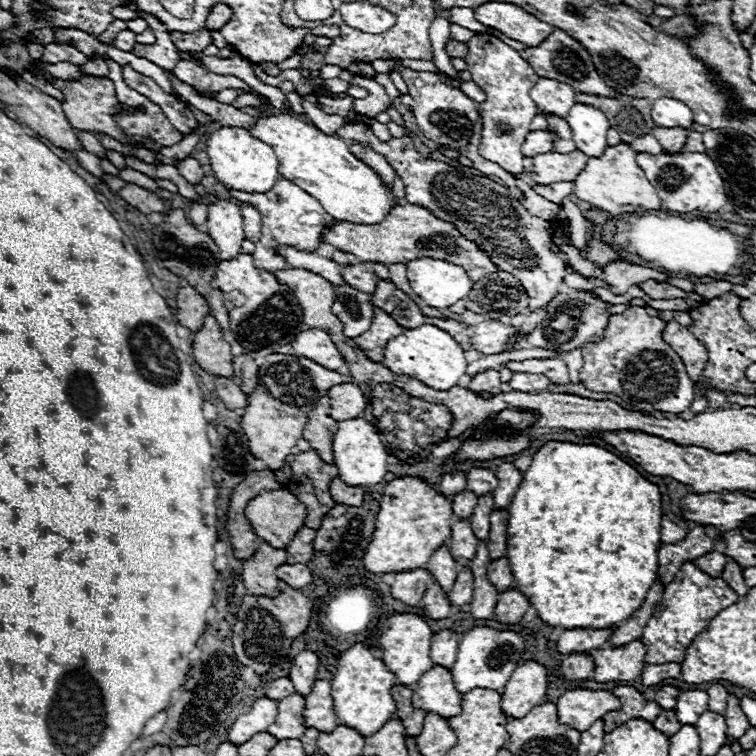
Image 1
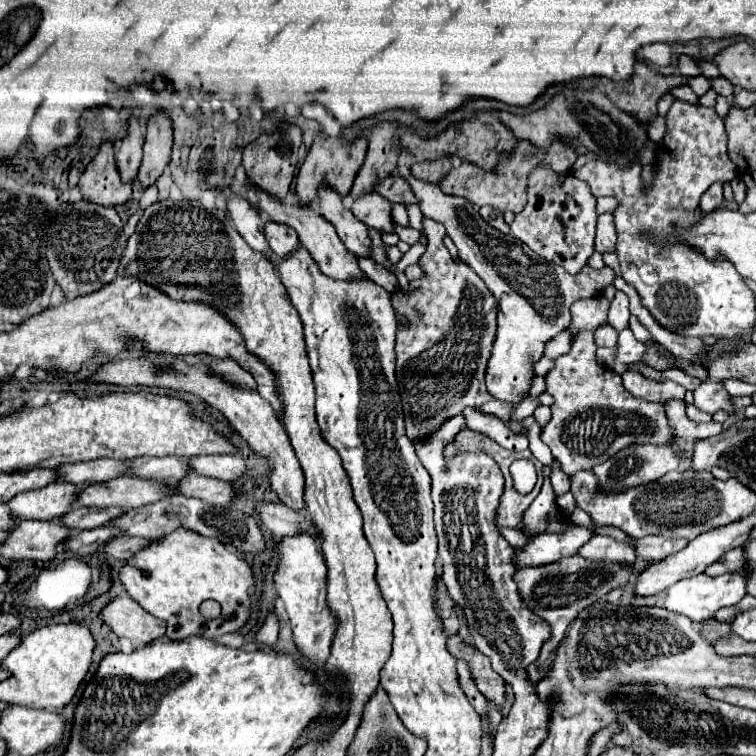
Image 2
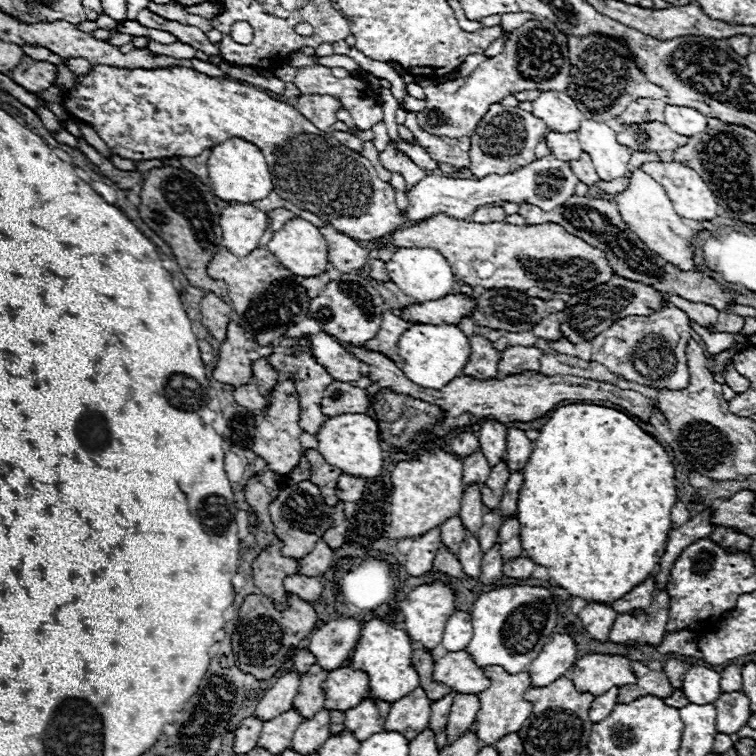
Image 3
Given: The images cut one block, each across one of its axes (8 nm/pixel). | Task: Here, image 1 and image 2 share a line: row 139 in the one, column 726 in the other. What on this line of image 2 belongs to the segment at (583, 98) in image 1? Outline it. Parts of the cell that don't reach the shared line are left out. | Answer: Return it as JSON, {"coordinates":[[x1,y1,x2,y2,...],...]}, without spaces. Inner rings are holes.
{"coordinates":[[708,618,708,620,700,622,698,628,700,628,700,634,702,634,710,644,714,644,716,640,732,634,732,624,730,624,730,622,718,622,716,618]]}

